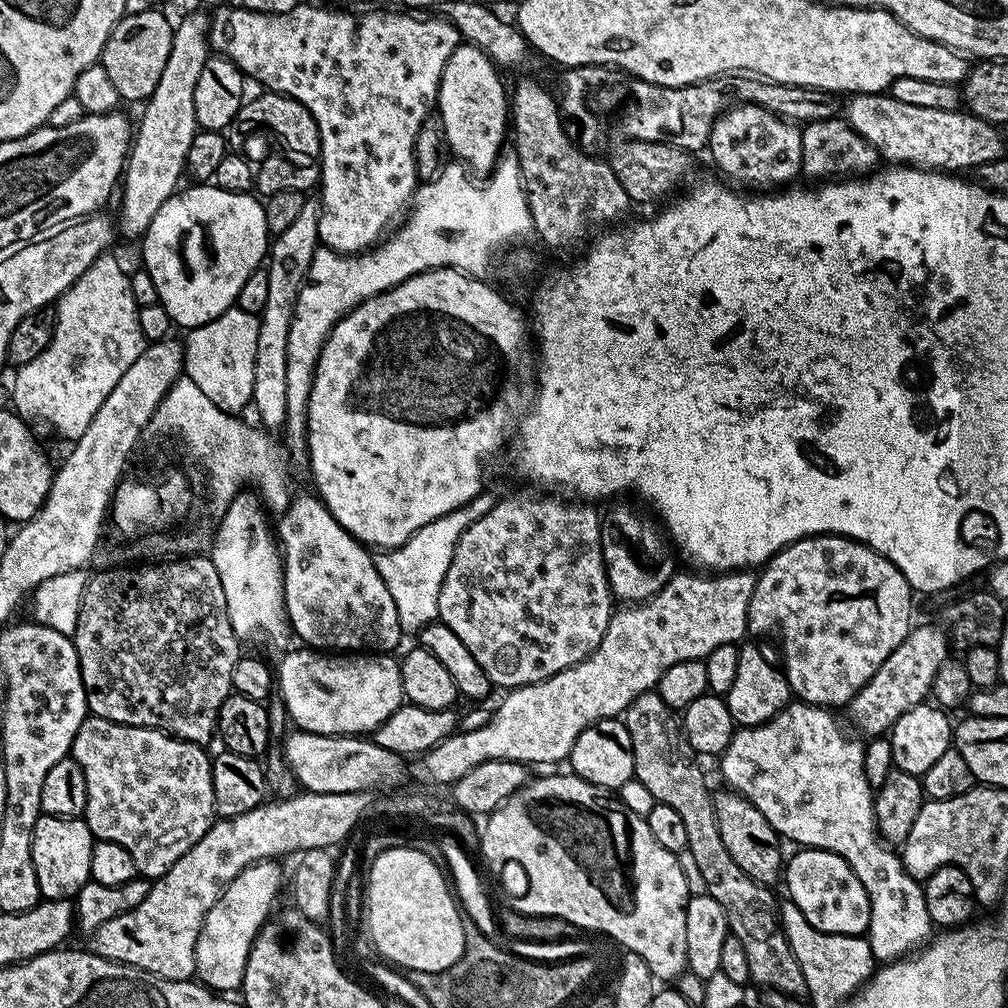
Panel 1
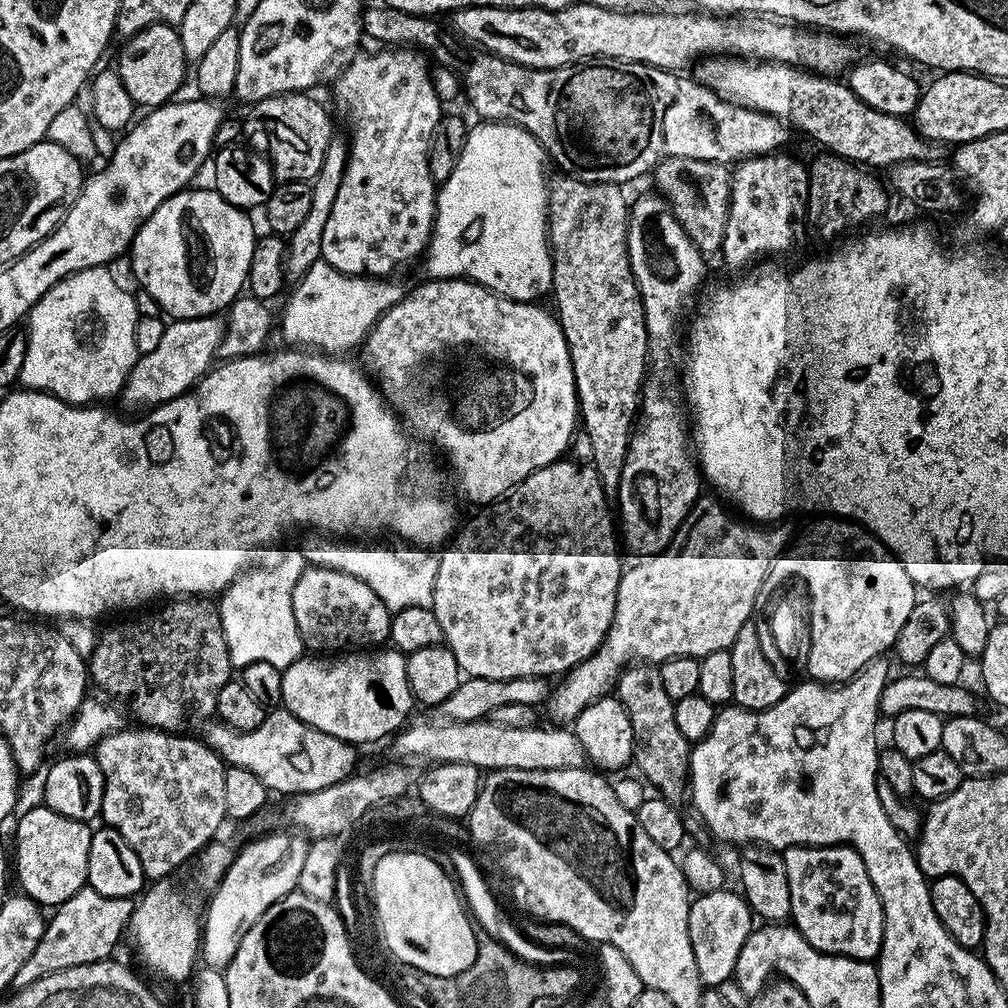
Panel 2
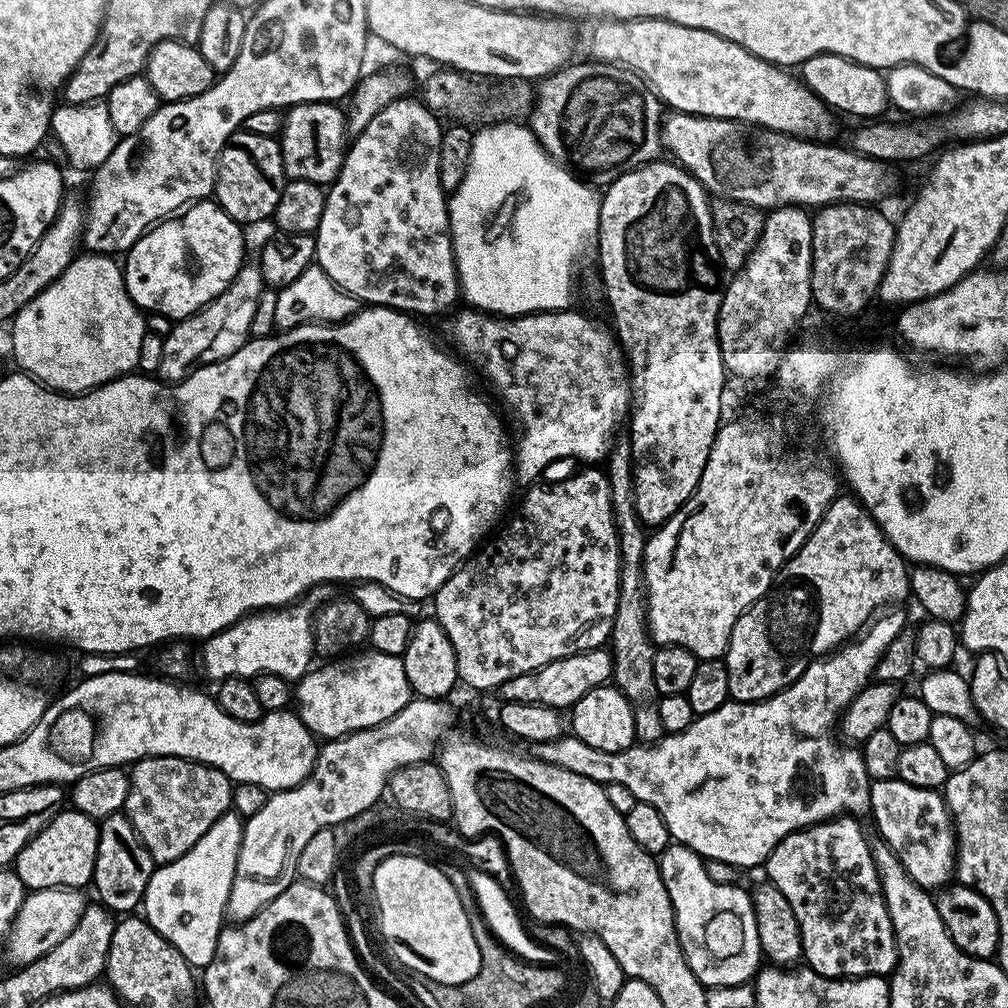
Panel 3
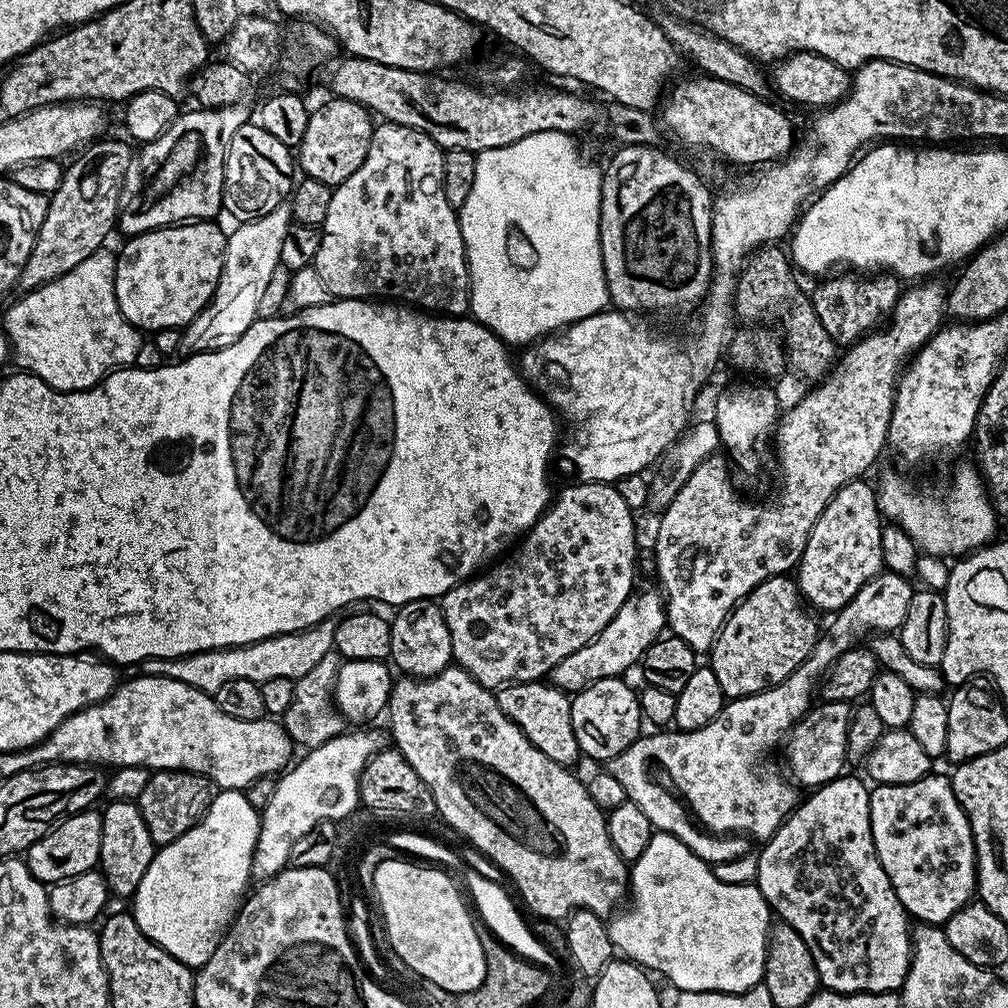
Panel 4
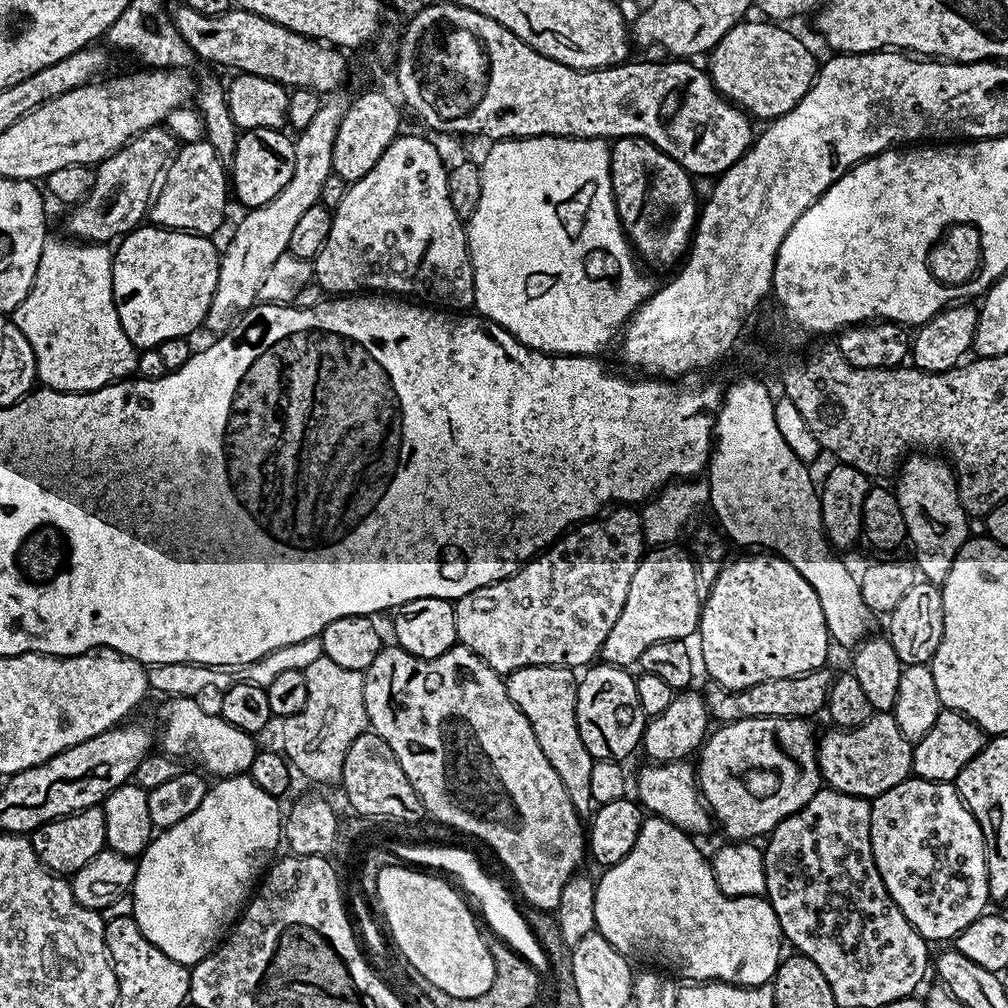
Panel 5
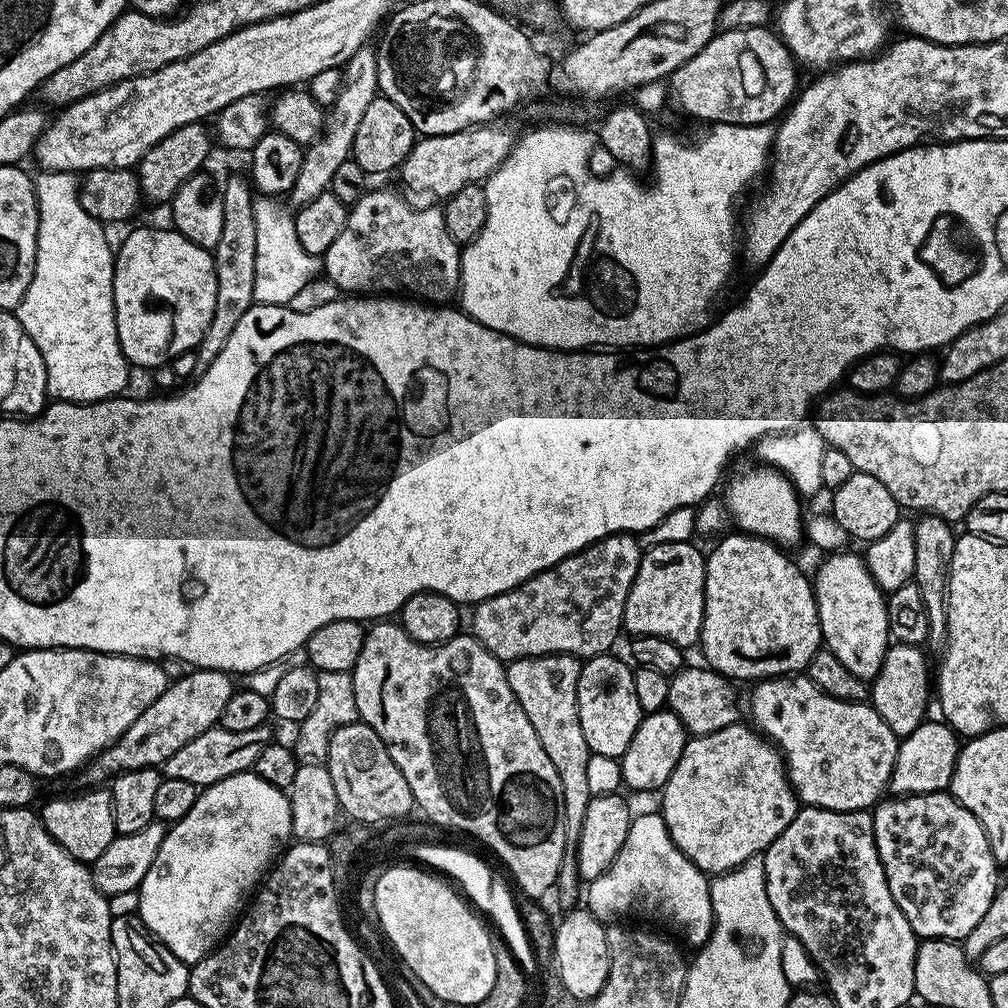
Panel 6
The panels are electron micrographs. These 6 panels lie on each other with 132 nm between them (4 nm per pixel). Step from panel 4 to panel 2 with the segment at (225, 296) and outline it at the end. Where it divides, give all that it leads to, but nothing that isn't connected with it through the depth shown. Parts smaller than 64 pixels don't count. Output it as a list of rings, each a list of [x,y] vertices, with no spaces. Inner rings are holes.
[[[219,315],[199,316],[193,320],[173,319],[171,323],[172,325],[157,338],[156,345],[145,356],[143,353],[137,359],[135,366],[130,370],[128,380],[124,384],[122,400],[125,400],[132,408],[140,408],[136,410],[151,410],[157,404],[165,404],[184,395],[189,388],[199,381],[201,376],[213,367],[214,361],[212,359],[217,359],[225,326],[225,321]]]

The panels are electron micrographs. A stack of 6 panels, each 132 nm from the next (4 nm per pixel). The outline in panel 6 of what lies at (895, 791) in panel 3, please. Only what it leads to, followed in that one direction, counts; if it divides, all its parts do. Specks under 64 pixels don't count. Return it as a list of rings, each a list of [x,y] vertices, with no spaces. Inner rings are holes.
[[[941,790],[881,799],[872,812],[872,825],[890,894],[917,937],[964,942],[998,889],[998,865],[978,818]]]

